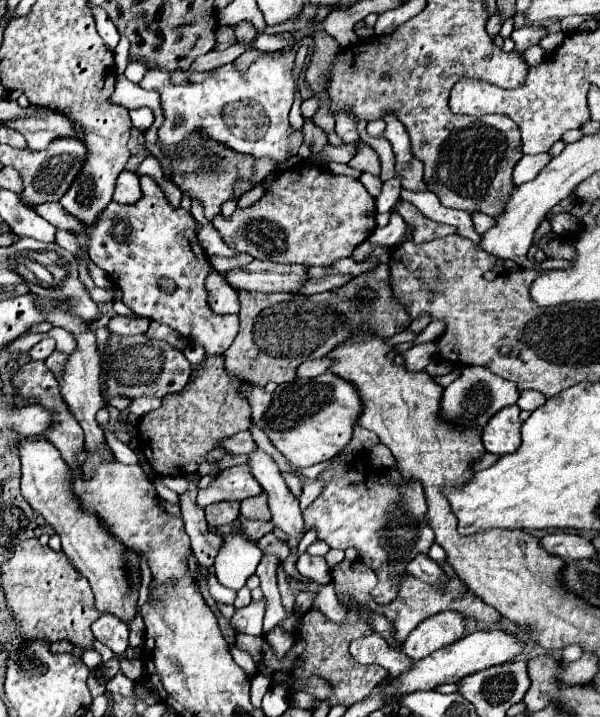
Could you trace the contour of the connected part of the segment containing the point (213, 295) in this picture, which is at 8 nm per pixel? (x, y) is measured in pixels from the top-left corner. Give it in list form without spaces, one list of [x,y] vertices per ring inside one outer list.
[[[212,267],[206,277],[206,291],[208,291],[208,305],[219,314],[238,314],[240,303],[236,291],[222,279],[222,275]]]

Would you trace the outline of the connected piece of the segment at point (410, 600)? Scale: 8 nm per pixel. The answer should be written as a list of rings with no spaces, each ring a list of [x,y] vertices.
[[[406,573],[402,579],[400,579],[400,591],[398,591],[398,597],[386,605],[376,605],[370,607],[374,609],[376,613],[382,613],[386,615],[388,619],[392,619],[396,623],[396,635],[388,641],[392,647],[398,647],[402,641],[406,641],[406,637],[416,629],[416,625],[430,617],[430,615],[436,615],[440,611],[446,611],[446,609],[454,609],[454,611],[460,611],[462,615],[466,617],[474,617],[474,619],[482,619],[486,621],[488,625],[494,625],[498,619],[500,619],[500,613],[496,613],[492,607],[488,607],[478,595],[472,595],[472,591],[468,591],[468,587],[464,585],[464,581],[456,575],[448,575],[446,577],[446,583],[438,583],[438,585],[430,585],[422,579],[418,579],[416,575],[412,573]]]

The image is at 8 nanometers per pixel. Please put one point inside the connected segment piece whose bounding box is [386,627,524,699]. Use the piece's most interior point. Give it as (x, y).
(482, 649)

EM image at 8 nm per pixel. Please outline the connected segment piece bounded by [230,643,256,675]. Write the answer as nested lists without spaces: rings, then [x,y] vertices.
[[[232,643],[230,653],[232,653],[234,661],[236,661],[244,671],[246,671],[246,675],[254,675],[254,673],[256,673],[256,665],[254,665],[252,657],[250,657],[248,653],[244,653],[244,649],[240,649],[236,643]]]

